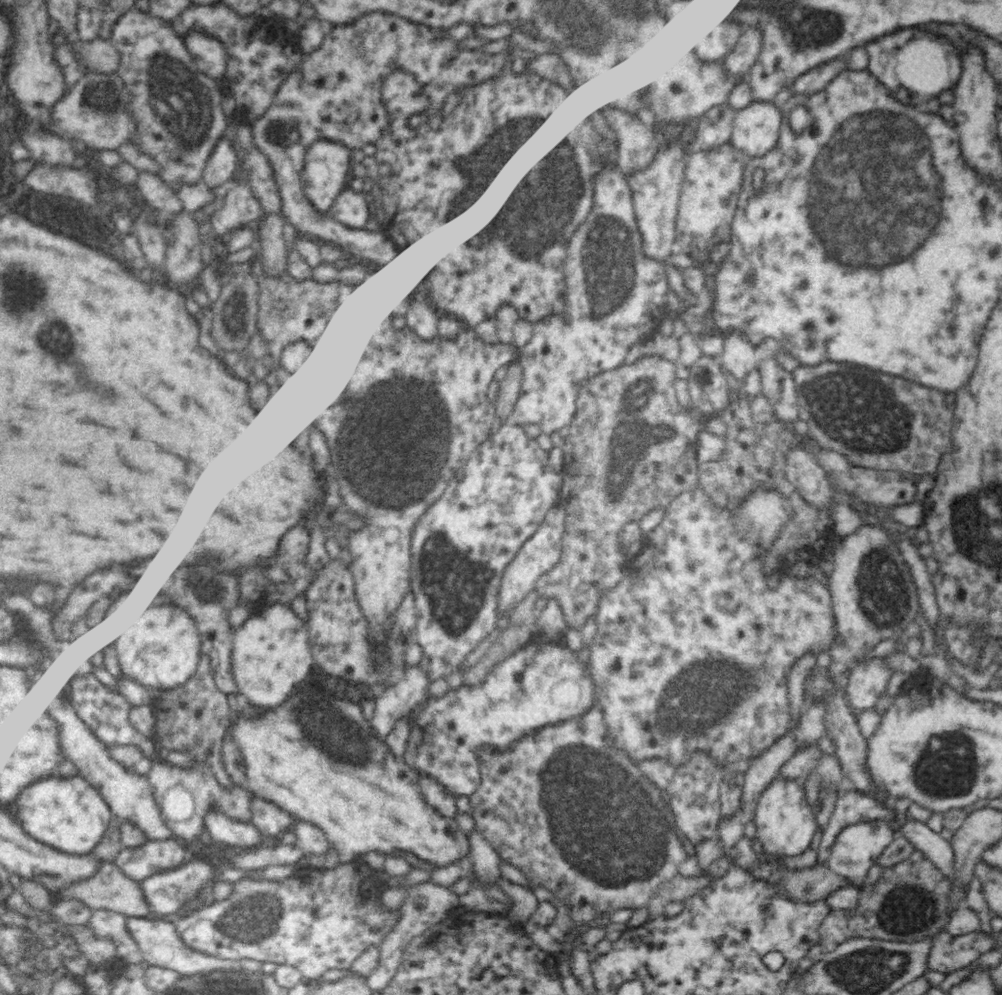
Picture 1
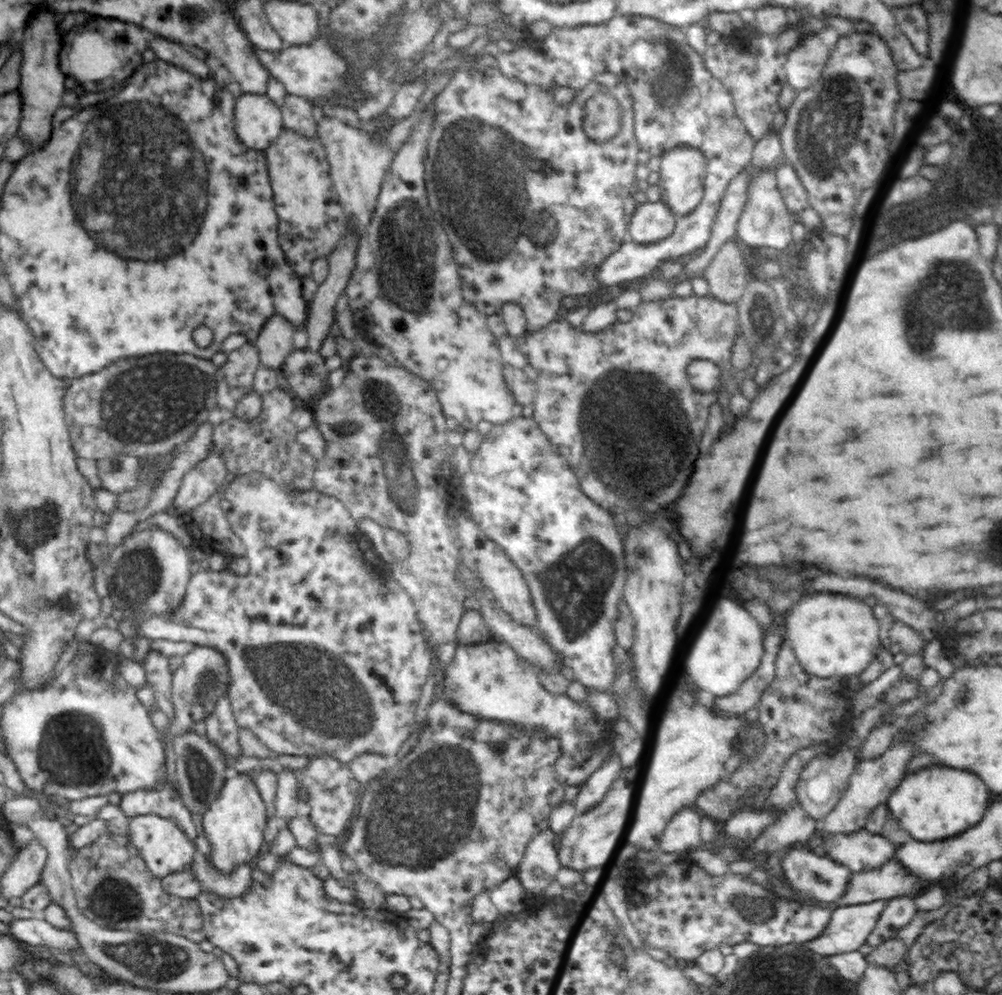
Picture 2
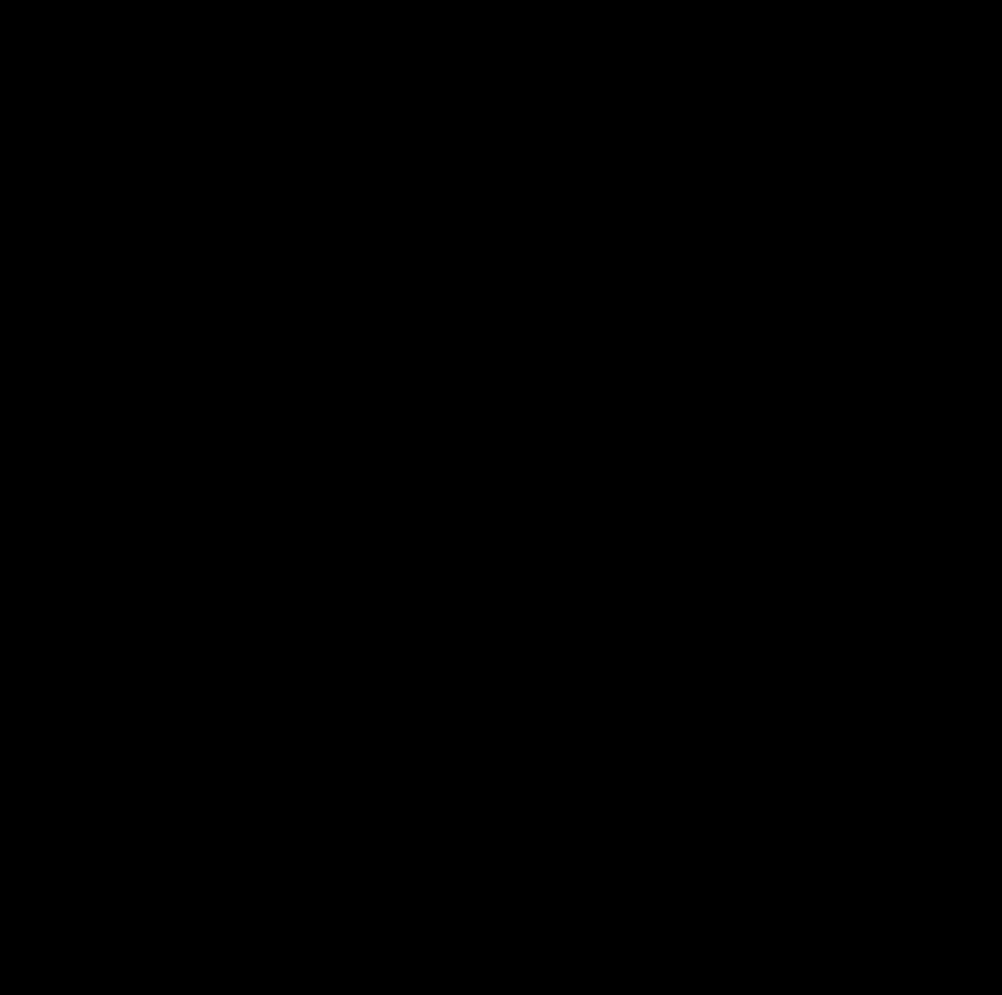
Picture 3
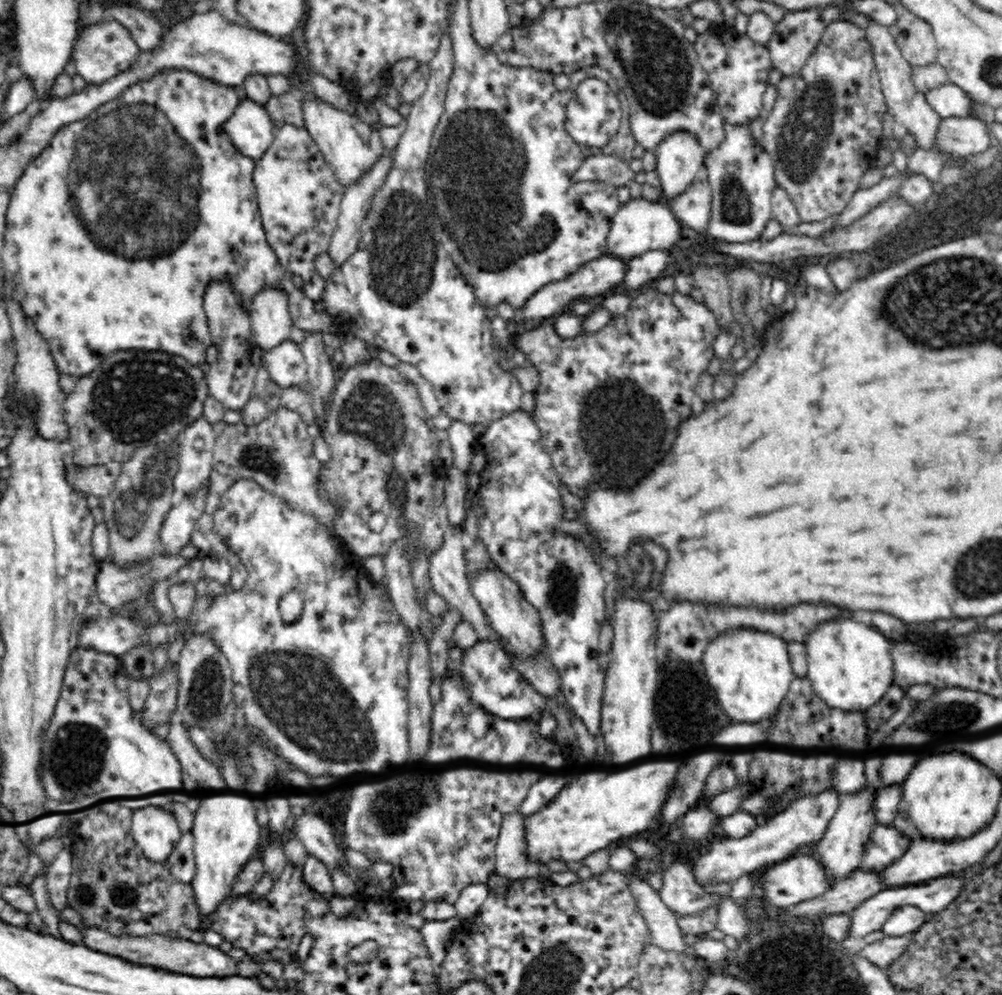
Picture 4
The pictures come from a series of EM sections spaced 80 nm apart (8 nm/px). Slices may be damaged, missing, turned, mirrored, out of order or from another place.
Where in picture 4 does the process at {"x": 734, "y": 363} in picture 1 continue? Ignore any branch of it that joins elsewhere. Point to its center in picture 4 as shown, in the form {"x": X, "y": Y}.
{"x": 268, "y": 319}

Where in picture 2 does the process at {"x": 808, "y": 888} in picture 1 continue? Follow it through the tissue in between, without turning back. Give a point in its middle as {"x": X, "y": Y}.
{"x": 213, "y": 880}

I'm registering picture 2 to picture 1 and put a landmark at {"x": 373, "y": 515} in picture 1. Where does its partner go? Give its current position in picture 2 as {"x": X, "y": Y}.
{"x": 657, "y": 511}

